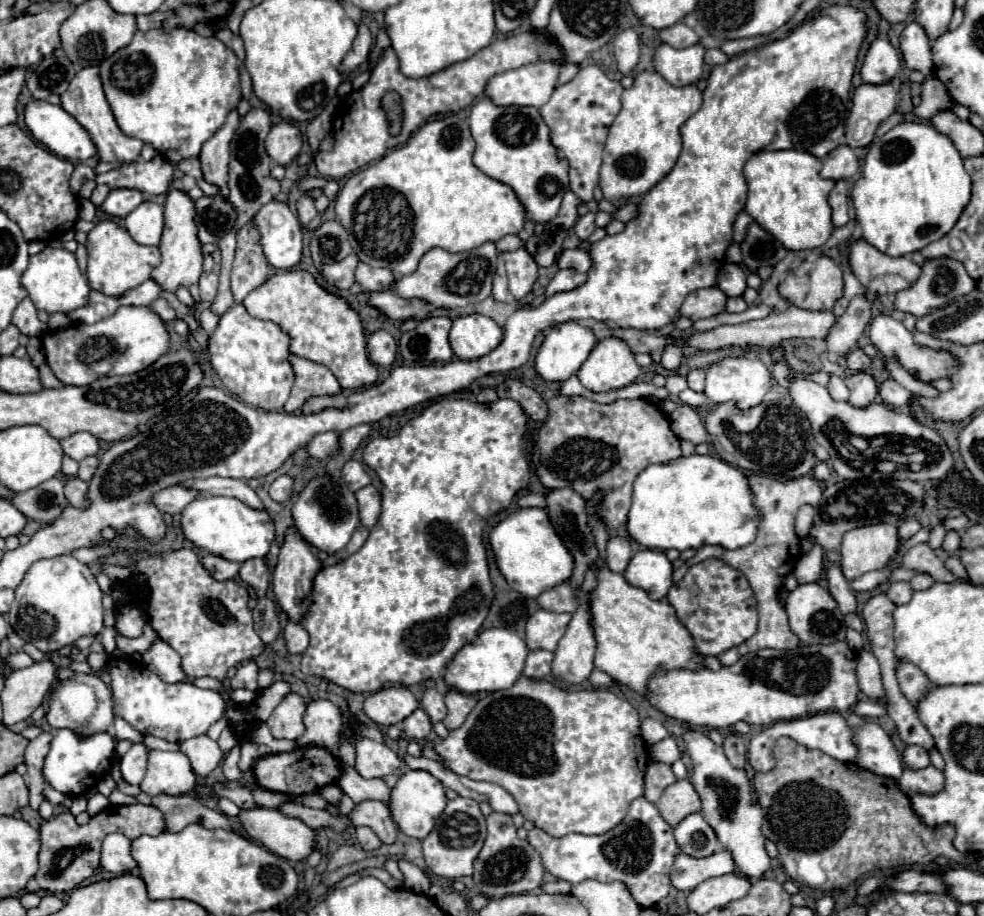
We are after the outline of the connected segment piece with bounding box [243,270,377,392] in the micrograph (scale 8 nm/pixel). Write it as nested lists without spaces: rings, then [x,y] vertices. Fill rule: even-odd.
[[[277,272],[257,290],[253,290],[243,300],[243,306],[253,318],[279,324],[281,330],[291,338],[289,350],[327,366],[343,390],[357,392],[377,382],[377,368],[367,358],[367,342],[357,312],[349,308],[341,296],[323,290],[309,272]]]

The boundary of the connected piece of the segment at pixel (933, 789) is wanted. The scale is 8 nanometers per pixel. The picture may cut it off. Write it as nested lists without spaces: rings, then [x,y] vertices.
[[[927,766],[925,770],[905,770],[897,786],[907,796],[913,796],[917,792],[937,794],[945,788],[945,776],[935,766]]]

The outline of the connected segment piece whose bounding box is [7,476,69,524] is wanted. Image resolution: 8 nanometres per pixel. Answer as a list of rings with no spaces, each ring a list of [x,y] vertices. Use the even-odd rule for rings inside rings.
[[[55,476],[37,488],[13,494],[7,498],[27,520],[37,520],[41,524],[51,524],[69,506],[63,496],[63,482]]]

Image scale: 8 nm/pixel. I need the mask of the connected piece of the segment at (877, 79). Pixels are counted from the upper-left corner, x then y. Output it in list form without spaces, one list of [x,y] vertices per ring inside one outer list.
[[[877,38],[863,62],[861,78],[865,84],[887,84],[901,72],[901,58],[889,40]]]

